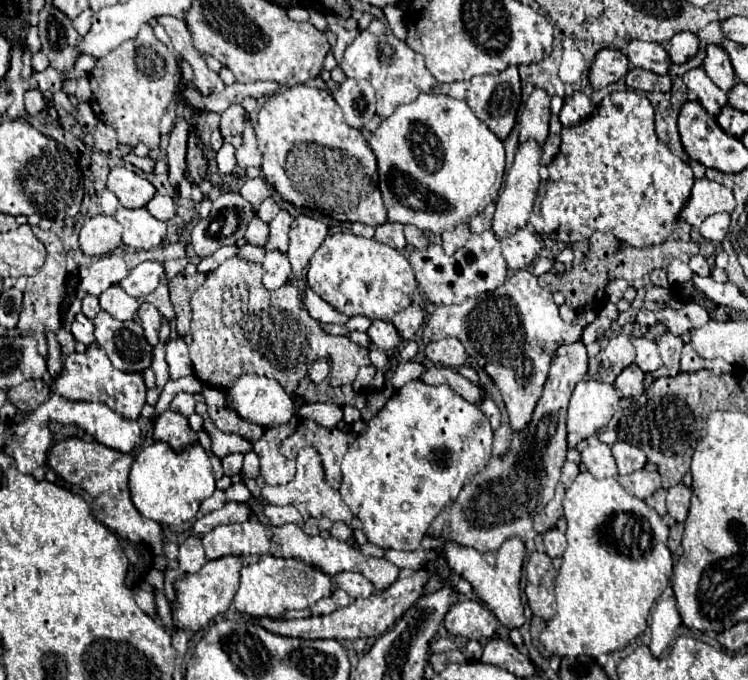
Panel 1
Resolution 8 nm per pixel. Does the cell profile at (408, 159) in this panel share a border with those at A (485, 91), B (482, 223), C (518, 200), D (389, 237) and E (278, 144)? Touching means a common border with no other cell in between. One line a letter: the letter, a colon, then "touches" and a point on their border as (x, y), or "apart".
A: touches (485, 122)
B: touches (481, 211)
C: touches (501, 185)
D: touches (395, 222)
E: touches (377, 177)

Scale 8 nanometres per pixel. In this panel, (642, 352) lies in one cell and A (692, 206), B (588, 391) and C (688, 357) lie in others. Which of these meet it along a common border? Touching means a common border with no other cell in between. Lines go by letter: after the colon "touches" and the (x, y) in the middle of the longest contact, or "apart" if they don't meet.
A: apart
B: apart
C: apart

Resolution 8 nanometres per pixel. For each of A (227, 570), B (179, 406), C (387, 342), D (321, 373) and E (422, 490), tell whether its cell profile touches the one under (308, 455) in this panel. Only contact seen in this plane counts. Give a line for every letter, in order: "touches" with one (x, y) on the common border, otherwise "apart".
A: apart
B: apart
C: apart
D: apart
E: touches (345, 503)

